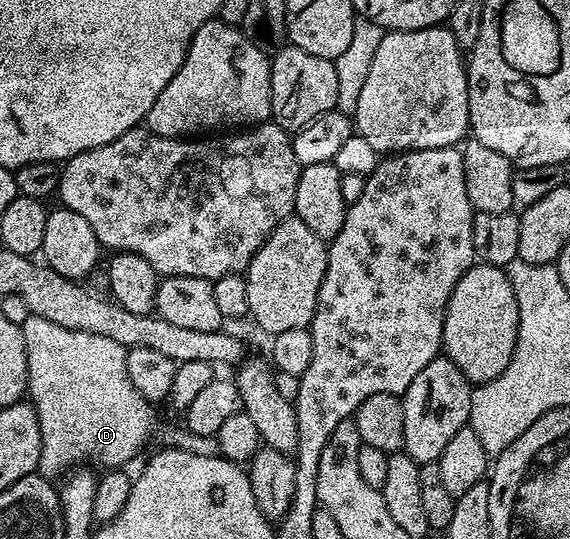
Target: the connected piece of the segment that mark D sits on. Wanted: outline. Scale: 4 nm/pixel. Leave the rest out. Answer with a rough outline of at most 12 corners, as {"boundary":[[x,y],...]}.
{"boundary":[[30,315],[39,472],[127,466],[156,429],[128,350]]}

